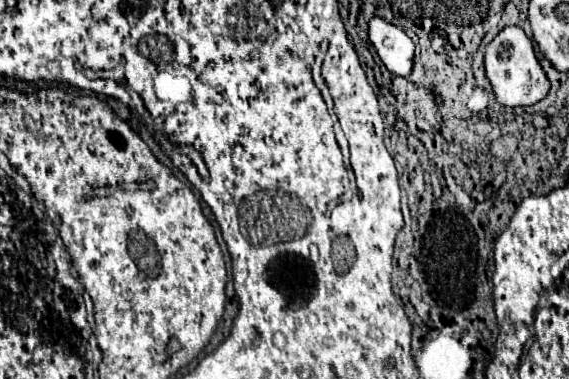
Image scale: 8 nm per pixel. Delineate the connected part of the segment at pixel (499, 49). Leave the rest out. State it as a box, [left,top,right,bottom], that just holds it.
[485,27,549,105]

